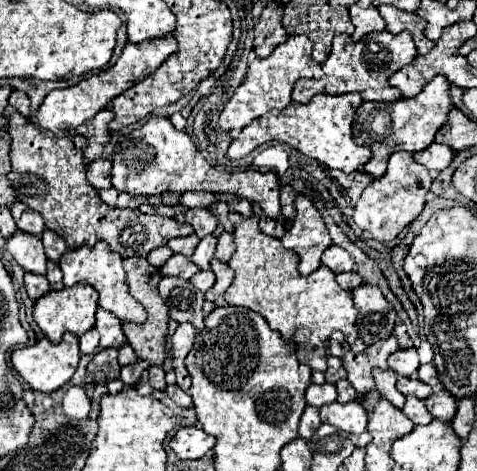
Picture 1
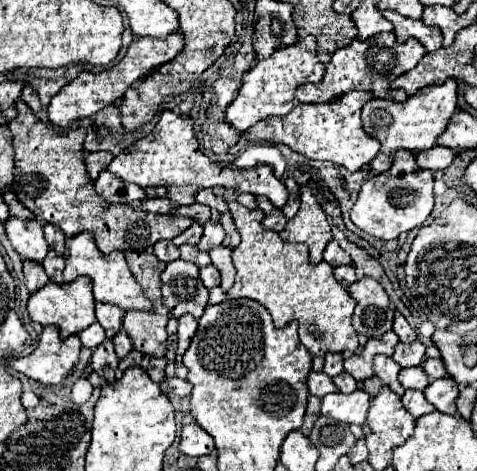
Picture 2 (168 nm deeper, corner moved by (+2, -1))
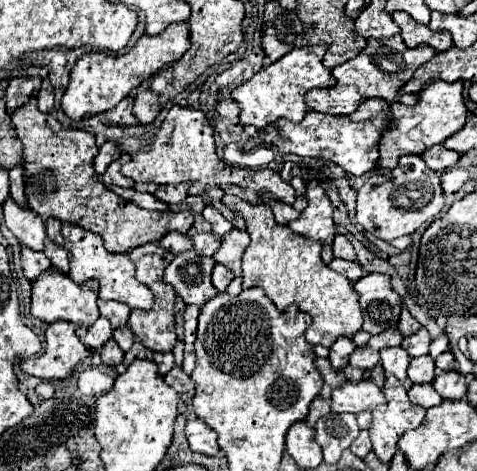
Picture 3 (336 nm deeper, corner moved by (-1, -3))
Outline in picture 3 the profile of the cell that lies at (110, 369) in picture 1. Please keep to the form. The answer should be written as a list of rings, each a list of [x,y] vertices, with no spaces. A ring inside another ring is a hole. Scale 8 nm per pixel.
[[[110,339],[110,341],[106,341],[106,345],[102,347],[100,357],[102,357],[102,361],[104,361],[108,367],[116,367],[116,365],[122,363],[124,353],[122,353],[122,349],[118,347],[118,343],[116,343],[114,339]]]

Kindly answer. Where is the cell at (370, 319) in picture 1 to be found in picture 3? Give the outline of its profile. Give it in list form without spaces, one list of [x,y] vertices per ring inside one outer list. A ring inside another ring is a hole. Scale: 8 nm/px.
[[[370,273],[354,283],[360,295],[360,307],[364,315],[362,329],[370,335],[378,335],[384,329],[394,329],[402,311],[400,295],[390,287],[390,277]]]

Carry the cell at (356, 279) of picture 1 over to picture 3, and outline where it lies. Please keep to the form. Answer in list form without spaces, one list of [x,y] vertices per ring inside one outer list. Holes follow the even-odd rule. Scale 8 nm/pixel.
[[[334,259],[330,263],[330,267],[338,273],[342,273],[344,277],[348,277],[352,283],[356,283],[362,277],[362,267],[356,261],[342,261],[342,259]]]

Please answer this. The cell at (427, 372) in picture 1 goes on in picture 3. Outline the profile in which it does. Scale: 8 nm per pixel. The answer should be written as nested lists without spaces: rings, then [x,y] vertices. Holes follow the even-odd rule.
[[[446,351],[446,353],[442,353],[442,355],[436,357],[436,369],[438,371],[454,371],[456,367],[458,365],[456,365],[456,361],[454,361],[454,357],[452,357],[450,351]]]

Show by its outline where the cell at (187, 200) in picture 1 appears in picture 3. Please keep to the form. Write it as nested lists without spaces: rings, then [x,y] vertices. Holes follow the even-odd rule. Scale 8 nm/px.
[[[180,183],[180,185],[162,185],[158,187],[158,191],[154,193],[158,199],[166,201],[168,205],[172,203],[182,203],[188,197],[188,187],[190,183]]]

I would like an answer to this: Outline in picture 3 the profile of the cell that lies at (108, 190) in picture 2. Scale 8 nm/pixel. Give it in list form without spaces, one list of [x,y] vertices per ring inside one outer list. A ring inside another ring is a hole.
[[[122,153],[122,155],[106,169],[106,173],[102,175],[104,185],[118,185],[118,187],[122,187],[122,189],[134,187],[134,181],[128,179],[128,177],[124,177],[124,175],[120,173],[120,167],[122,167],[126,161],[130,161],[130,155],[128,155],[128,153]]]

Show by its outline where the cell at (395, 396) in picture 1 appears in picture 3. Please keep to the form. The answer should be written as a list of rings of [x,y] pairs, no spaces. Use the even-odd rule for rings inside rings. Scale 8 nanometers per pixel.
[[[386,347],[386,349],[382,349],[380,351],[380,363],[382,363],[386,375],[394,375],[404,385],[408,383],[406,369],[408,369],[410,357],[402,347]]]

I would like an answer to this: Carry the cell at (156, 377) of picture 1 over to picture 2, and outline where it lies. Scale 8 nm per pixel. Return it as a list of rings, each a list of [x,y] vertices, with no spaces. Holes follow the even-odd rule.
[[[151,357],[151,359],[149,359],[147,373],[149,373],[149,377],[151,377],[155,383],[161,383],[161,381],[165,379],[165,365],[167,365],[167,359],[165,359],[165,357],[161,357],[161,359]]]

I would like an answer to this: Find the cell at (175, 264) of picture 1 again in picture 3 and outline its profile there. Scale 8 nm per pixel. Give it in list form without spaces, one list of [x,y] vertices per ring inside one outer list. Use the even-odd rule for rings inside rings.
[[[200,233],[198,237],[192,237],[192,241],[194,241],[194,251],[198,253],[198,257],[212,257],[216,249],[220,247],[220,239],[214,237],[212,233]]]

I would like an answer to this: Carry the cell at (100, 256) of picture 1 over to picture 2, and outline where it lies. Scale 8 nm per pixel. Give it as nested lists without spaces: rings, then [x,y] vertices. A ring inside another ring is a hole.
[[[83,231],[79,235],[73,235],[67,239],[67,249],[63,253],[65,257],[65,283],[75,281],[81,275],[91,277],[93,281],[93,295],[95,301],[101,303],[113,303],[119,305],[123,311],[131,311],[131,309],[139,309],[139,311],[149,311],[151,309],[151,301],[143,295],[143,287],[135,281],[135,277],[131,275],[127,263],[125,263],[125,255],[123,251],[113,251],[109,255],[101,253],[95,245],[95,239],[89,231]]]

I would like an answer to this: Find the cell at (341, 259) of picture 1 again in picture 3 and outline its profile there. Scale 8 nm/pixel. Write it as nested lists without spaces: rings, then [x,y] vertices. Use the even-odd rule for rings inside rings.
[[[336,235],[336,239],[334,239],[334,257],[346,259],[346,261],[356,261],[354,249],[344,235]]]

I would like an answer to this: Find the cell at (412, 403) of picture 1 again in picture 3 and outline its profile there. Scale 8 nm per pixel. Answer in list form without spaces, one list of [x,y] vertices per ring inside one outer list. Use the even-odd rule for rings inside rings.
[[[412,385],[412,389],[408,391],[408,397],[412,403],[422,405],[424,409],[430,409],[430,407],[442,403],[442,399],[438,397],[438,393],[434,391],[432,385]]]

